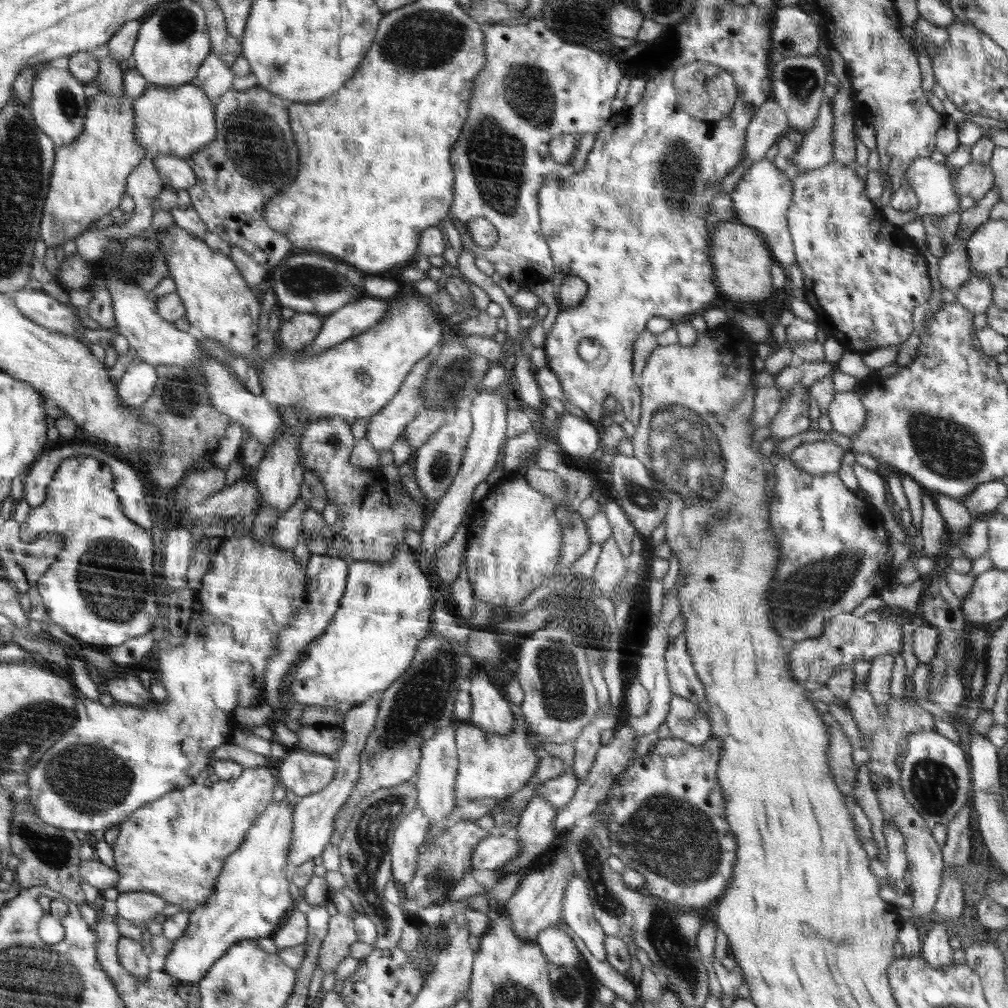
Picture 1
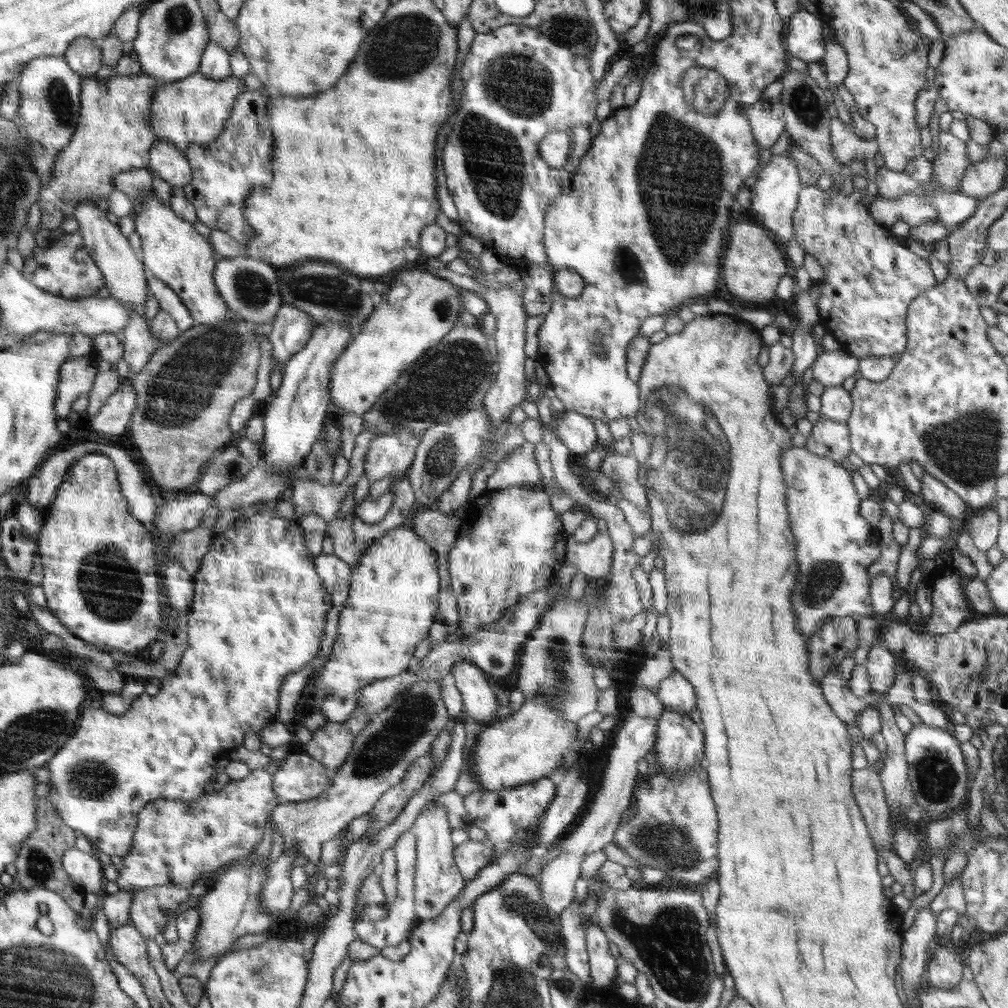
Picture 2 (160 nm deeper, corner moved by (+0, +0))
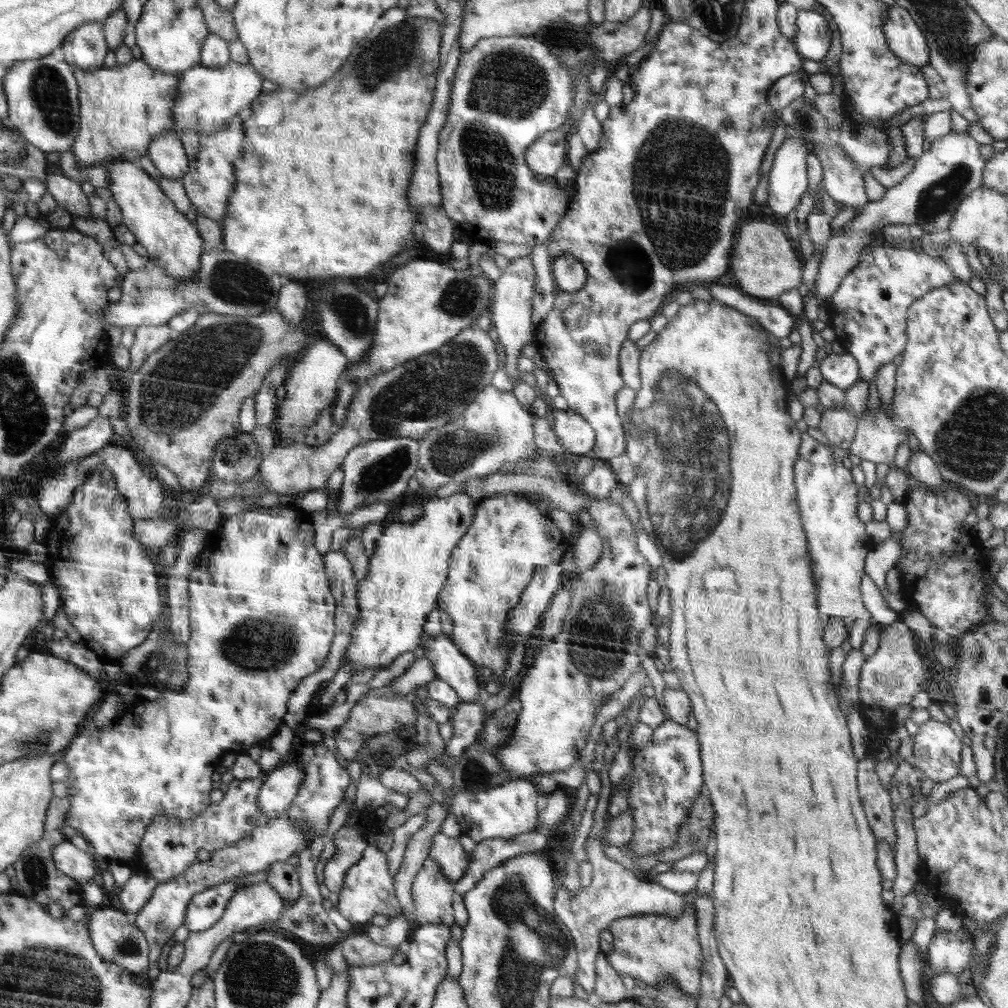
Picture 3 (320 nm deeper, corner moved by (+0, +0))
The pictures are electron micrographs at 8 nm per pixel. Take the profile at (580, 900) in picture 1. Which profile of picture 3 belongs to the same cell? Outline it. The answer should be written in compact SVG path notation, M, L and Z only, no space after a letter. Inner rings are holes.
M598 952L595 960L595 987L594 994L606 1002L619 1002L626 998L630 998L630 995L624 988L622 978L620 975L610 966L610 963L605 959L605 955L602 952Z

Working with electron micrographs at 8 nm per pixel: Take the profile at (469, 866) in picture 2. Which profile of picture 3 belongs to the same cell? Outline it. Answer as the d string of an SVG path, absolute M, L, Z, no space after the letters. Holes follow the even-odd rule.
M437 832L432 837L428 856L439 864L441 873L454 882L465 875L465 868L471 861L471 854L462 848L459 839L444 835L442 832Z

